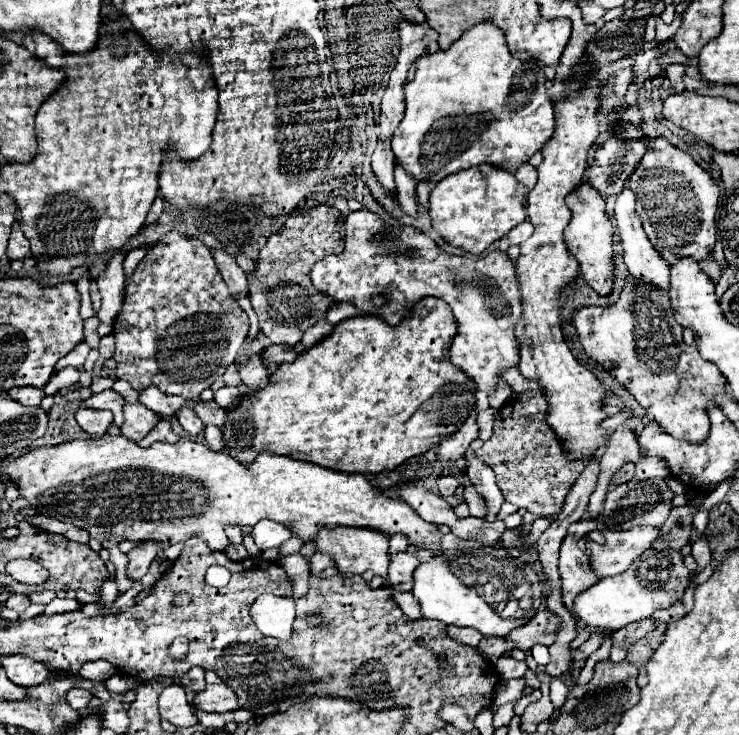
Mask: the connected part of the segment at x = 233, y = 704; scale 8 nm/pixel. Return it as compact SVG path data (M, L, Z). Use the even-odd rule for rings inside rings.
M221 682L207 686L203 692L195 694L193 706L205 712L233 712L239 708L239 700L233 696L233 690Z

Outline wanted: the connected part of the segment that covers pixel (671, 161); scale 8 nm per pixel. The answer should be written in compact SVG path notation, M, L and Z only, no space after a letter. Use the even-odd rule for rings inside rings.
M623 124L613 132L617 132L617 136L623 136L625 142L639 140L647 144L647 152L635 166L627 184L635 192L637 214L643 220L643 230L649 236L653 248L667 262L675 262L683 256L689 256L693 260L707 258L715 244L715 212L721 194L709 172L703 170L687 152L673 146L667 138L645 136L641 126Z

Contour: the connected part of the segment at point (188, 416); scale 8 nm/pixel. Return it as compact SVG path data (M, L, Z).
M181 408L181 412L177 412L175 418L179 420L179 424L183 426L183 430L185 430L185 434L189 438L197 438L205 428L203 422L197 418L197 414L193 410L189 410L189 408Z

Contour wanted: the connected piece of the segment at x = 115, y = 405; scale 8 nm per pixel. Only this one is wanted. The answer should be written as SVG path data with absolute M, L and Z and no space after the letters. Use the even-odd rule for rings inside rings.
M105 390L105 392L99 392L99 394L93 394L85 400L85 406L87 408L103 408L103 410L111 410L113 416L115 416L115 424L121 426L123 424L123 404L125 404L125 398L121 394L117 394L115 390Z

